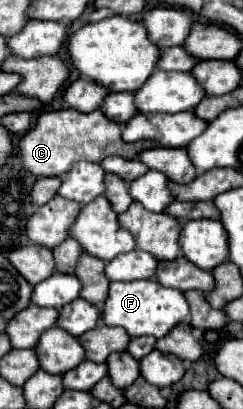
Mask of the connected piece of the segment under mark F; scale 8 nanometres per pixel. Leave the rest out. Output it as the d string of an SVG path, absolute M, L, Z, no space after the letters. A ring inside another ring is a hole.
M155 279L111 283L109 295L101 307L101 323L113 325L113 327L123 327L131 337L153 335L159 339L159 337L167 335L171 331L171 327L175 327L175 323L187 321L187 317L189 317L189 305L185 301L183 291L175 291L171 287L161 287L159 283L155 283Z

